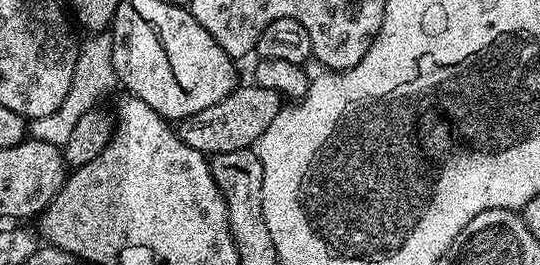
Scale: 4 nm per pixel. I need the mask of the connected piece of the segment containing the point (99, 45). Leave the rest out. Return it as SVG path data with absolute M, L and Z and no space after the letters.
M95 32L87 37L91 38L82 39L79 47L73 84L69 84L69 96L65 96L65 100L61 104L61 108L57 108L57 112L49 112L49 116L30 119L29 134L31 138L40 138L42 142L63 147L65 140L69 140L73 128L77 125L77 120L81 120L81 116L85 116L85 112L96 109L102 103L99 101L114 86L117 86L113 68L113 40L110 33Z

